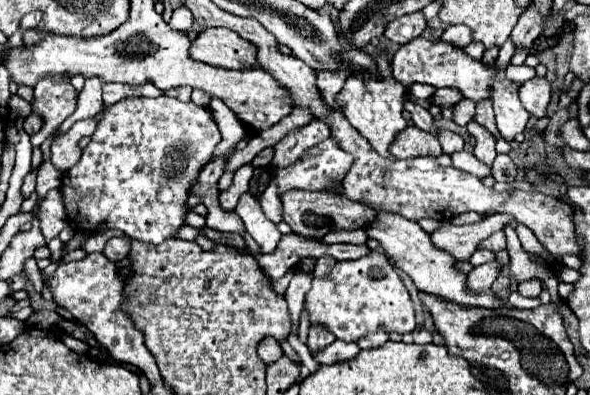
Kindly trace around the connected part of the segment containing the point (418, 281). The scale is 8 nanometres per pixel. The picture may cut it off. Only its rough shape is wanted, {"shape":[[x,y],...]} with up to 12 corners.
{"shape":[[387,212],[369,238],[419,292],[461,308],[511,308],[415,220]]}

